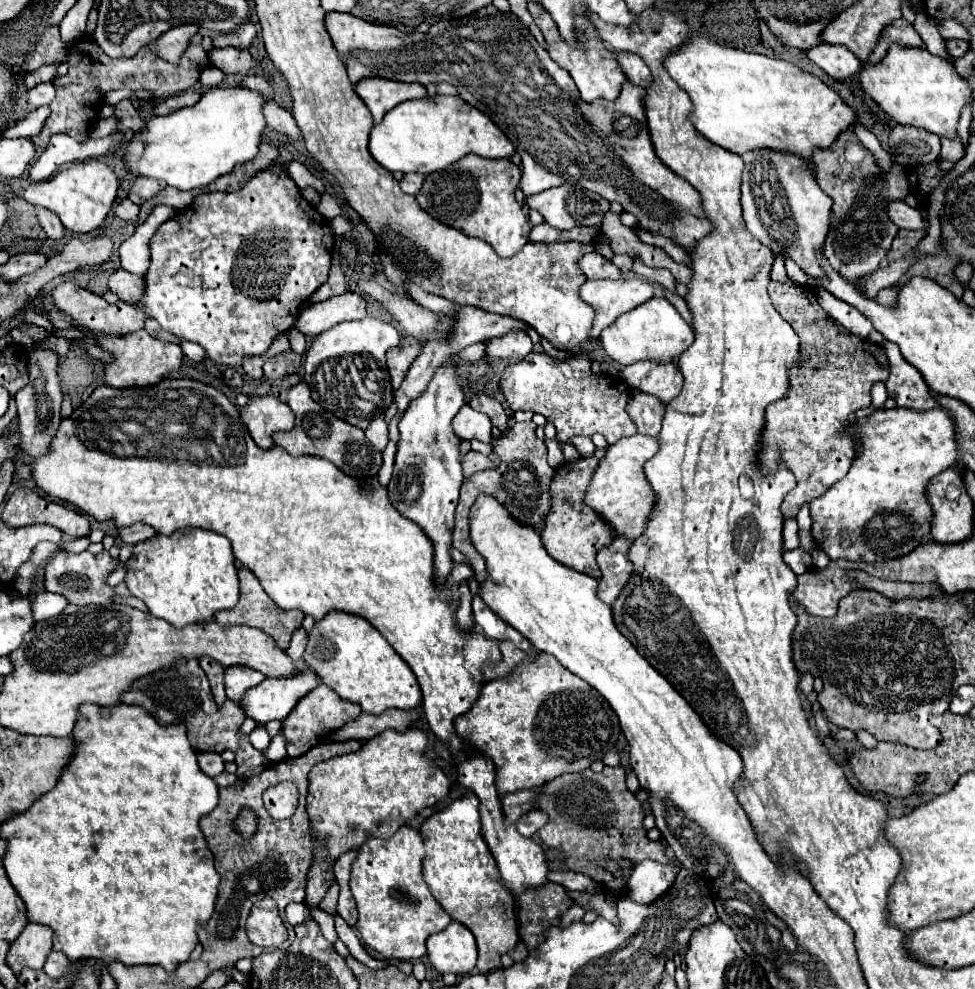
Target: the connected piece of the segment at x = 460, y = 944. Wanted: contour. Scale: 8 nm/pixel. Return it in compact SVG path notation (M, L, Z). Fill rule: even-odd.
M452 921L446 929L434 933L426 941L428 959L440 973L470 973L476 965L476 939L460 923Z

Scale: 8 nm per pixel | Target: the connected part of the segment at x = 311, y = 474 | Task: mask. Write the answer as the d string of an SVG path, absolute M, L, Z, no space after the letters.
M162 379L158 385L154 387L134 387L134 389L114 389L114 387L106 387L106 385L100 385L86 403L82 403L70 419L62 419L62 425L60 425L60 431L56 433L56 443L52 443L52 451L48 455L42 455L40 459L32 459L32 477L36 479L36 485L52 495L52 497L58 497L62 501L68 501L68 503L74 503L76 507L80 507L82 511L86 511L88 515L92 515L94 519L98 521L106 521L106 519L112 519L116 521L116 527L122 529L122 527L128 527L128 525L134 525L134 523L146 523L146 525L152 525L158 533L166 535L166 533L172 533L174 529L182 529L182 527L200 527L200 529L210 529L210 531L216 531L224 537L230 539L232 543L232 549L234 549L234 557L244 565L248 567L262 583L264 591L268 593L268 597L280 607L280 609L300 609L304 615L312 615L314 621L320 621L326 613L330 613L332 609L334 611L344 611L344 613L352 613L352 615L362 615L364 619L368 619L376 629L380 629L380 633L384 633L384 637L388 639L388 643L394 647L394 651L398 651L398 655L410 665L410 669L414 671L418 683L420 683L420 689L422 689L422 709L424 709L424 715L426 715L426 721L430 725L430 731L442 741L448 745L450 753L452 755L460 755L466 753L466 759L456 763L456 769L458 769L458 781L460 785L464 785L466 789L474 791L480 799L480 817L482 817L482 835L498 863L498 869L500 869L500 875L502 875L502 883L504 887L512 893L512 897L518 897L522 893L526 893L528 889L538 889L538 887L544 887L548 883L548 859L546 859L546 853L542 849L542 845L534 839L528 839L528 837L522 837L516 829L516 825L506 825L504 823L504 811L502 811L502 801L500 801L500 795L498 795L498 789L496 789L496 767L492 763L492 759L484 753L476 753L474 749L468 747L466 751L466 743L464 739L458 737L456 733L456 727L454 727L454 719L458 715L464 715L466 711L470 711L470 707L476 703L478 695L480 695L480 689L484 685L484 673L482 669L486 665L492 665L492 663L500 663L502 661L502 655L500 655L500 649L498 649L498 641L492 641L488 639L486 635L478 633L478 631L462 631L458 627L458 619L456 619L456 609L458 609L458 603L460 603L460 593L458 593L458 587L462 583L470 583L474 579L474 569L466 563L454 563L446 583L442 587L436 585L436 577L434 577L434 549L432 549L432 541L426 537L426 533L410 519L406 519L388 499L388 491L386 487L382 487L378 483L378 477L368 477L368 479L354 479L354 477L348 477L346 473L342 473L334 463L330 463L328 459L322 459L322 457L316 457L316 455L300 455L300 457L292 457L290 453L286 453L282 447L274 445L270 449L260 449L256 447L256 443L252 441L252 437L248 435L248 429L244 427L242 419L240 419L240 413L236 409L236 405L230 403L230 399L210 387L210 385L204 385L200 381L192 381L192 379Z

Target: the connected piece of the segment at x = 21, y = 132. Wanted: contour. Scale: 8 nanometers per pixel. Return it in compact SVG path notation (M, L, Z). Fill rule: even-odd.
M48 105L39 107L34 112L29 113L24 120L18 122L14 127L7 129L1 135L1 138L32 138L38 135L50 113L51 109Z

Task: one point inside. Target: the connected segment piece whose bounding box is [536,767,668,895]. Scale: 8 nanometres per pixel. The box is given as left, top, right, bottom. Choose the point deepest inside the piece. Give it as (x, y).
(594, 819)

